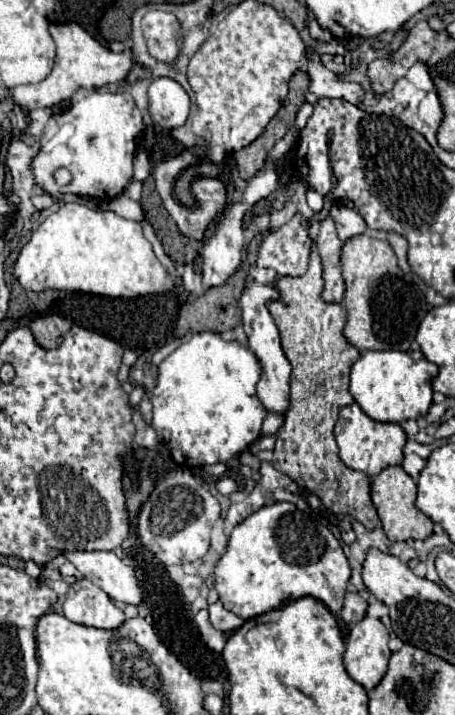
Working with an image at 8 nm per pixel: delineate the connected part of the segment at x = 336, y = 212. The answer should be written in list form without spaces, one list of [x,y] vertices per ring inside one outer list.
[[[336,203],[330,211],[334,223],[336,223],[336,231],[338,231],[338,237],[342,241],[354,237],[354,235],[362,235],[368,231],[368,225],[366,221],[360,217],[360,213],[356,213],[354,209],[348,209],[346,205],[340,205]]]

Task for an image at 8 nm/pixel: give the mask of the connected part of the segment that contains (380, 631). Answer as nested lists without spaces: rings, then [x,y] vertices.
[[[364,617],[346,639],[344,663],[348,675],[366,691],[372,691],[384,677],[388,659],[388,629],[380,619]]]

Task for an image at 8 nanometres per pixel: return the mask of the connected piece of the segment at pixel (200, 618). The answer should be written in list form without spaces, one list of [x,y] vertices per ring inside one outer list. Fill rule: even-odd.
[[[200,609],[194,617],[194,622],[198,627],[201,640],[206,643],[212,651],[218,651],[218,653],[220,653],[220,651],[224,649],[226,639],[224,639],[224,633],[222,633],[222,631],[218,631],[218,629],[214,629],[214,627],[210,625],[208,609]]]

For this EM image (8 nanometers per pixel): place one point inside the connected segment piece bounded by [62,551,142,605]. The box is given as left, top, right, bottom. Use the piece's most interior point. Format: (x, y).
(103, 568)

